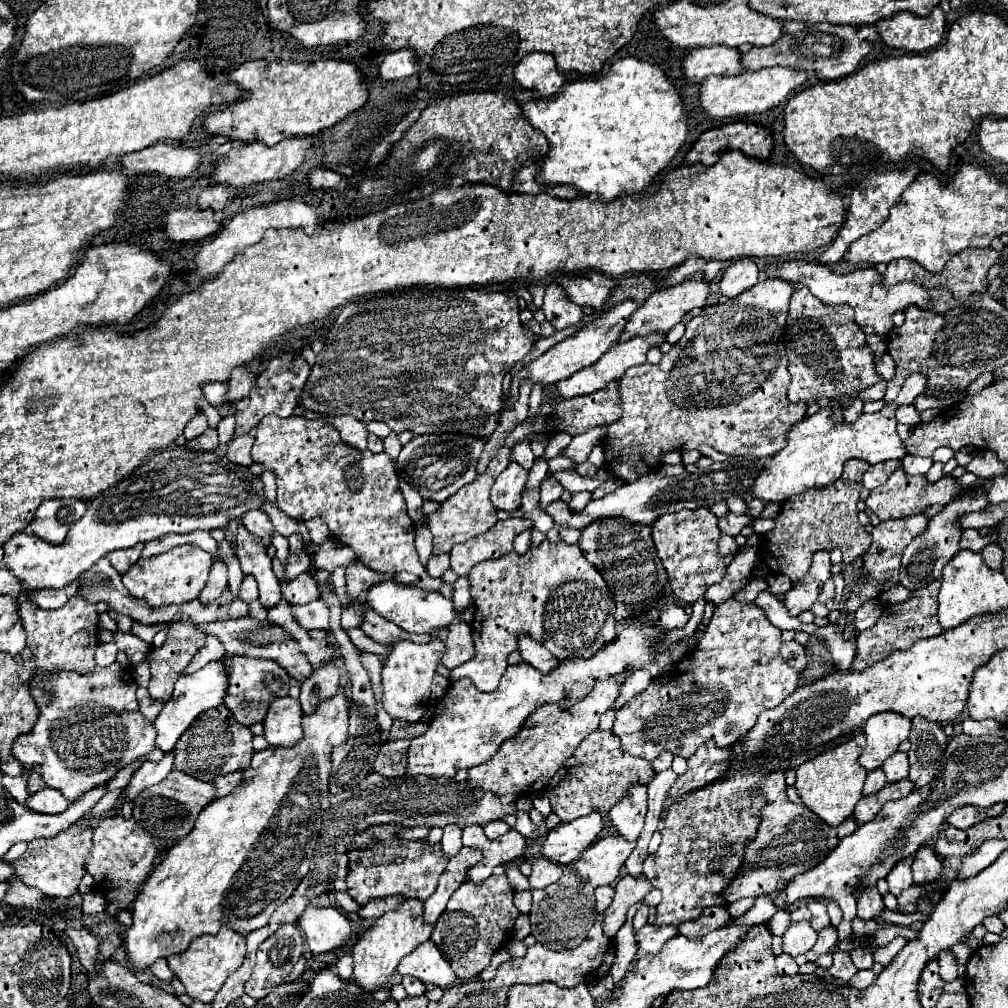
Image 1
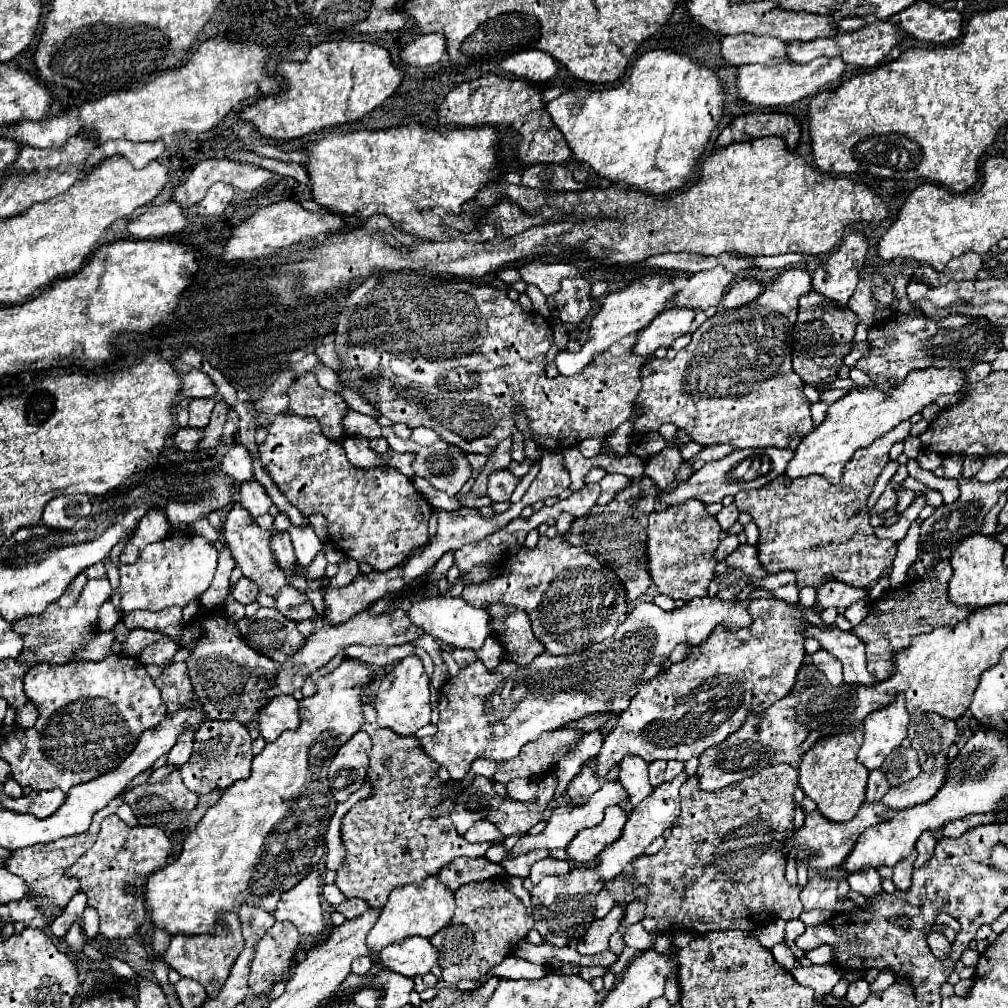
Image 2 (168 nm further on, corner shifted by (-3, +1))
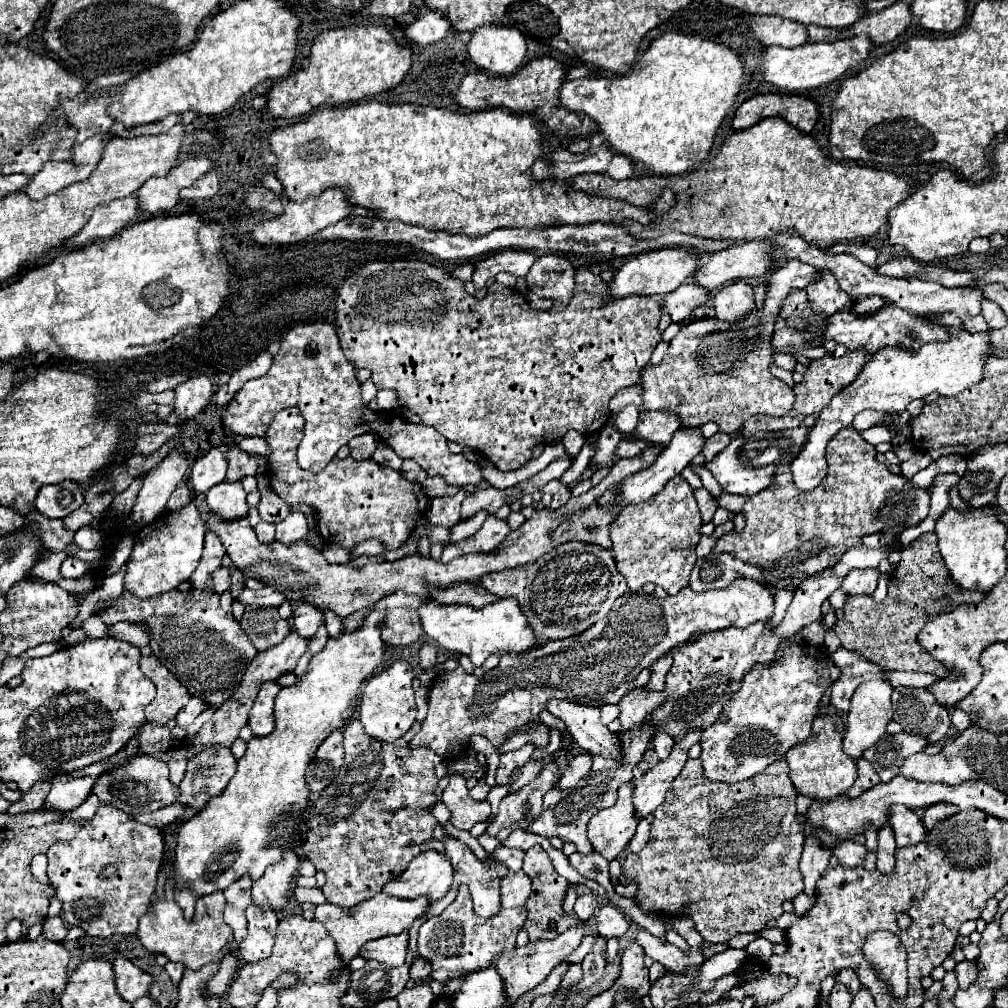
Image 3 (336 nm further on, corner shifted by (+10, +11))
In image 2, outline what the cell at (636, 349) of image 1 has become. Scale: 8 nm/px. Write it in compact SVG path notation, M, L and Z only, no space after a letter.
M665 309L645 329L641 329L635 355L653 355L659 347L671 347L673 341L685 333L691 333L695 309Z

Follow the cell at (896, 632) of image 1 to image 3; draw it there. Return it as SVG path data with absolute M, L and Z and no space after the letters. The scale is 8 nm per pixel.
M936 533L920 535L912 545L902 549L902 561L888 583L888 595L884 601L876 601L870 595L848 597L844 605L844 617L834 625L834 633L846 649L852 649L866 659L872 659L884 669L896 671L922 671L936 677L944 677L948 671L916 643L916 635L924 623L940 613L954 611L962 603L976 603L984 595L978 591L964 591L948 579L948 569L940 559Z

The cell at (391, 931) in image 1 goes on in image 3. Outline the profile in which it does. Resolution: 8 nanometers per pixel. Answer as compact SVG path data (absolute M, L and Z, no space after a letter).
M426 851L416 855L408 869L382 887L382 893L400 899L426 897L430 903L442 899L452 885L452 863L448 857Z

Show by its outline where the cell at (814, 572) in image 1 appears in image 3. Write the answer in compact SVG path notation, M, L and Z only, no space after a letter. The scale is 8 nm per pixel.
M710 553L706 557L700 557L694 563L694 569L690 575L690 589L692 591L724 589L736 577L756 579L758 583L766 585L764 571L760 567L752 567L748 563L742 563L740 559L734 559L728 553Z

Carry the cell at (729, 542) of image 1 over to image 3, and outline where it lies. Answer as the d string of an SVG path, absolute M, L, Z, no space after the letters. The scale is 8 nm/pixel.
M704 535L704 537L700 539L700 543L696 545L696 555L698 555L698 557L708 555L708 553L714 549L714 545L716 545L716 537L712 537L712 535Z

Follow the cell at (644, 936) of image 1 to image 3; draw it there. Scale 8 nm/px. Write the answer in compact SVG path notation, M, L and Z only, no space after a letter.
M602 905L596 913L596 925L598 925L598 933L606 939L610 937L622 937L630 923L626 919L624 913L620 913L614 905Z

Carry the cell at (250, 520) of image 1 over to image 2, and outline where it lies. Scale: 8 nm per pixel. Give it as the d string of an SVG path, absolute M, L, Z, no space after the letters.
M249 479L241 485L241 505L245 505L245 509L251 511L253 517L259 517L261 513L269 511L271 499L257 479Z

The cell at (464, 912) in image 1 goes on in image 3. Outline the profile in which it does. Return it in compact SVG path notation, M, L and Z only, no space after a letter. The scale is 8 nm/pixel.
M460 885L454 903L442 911L438 917L426 921L418 933L418 953L432 965L432 979L446 981L448 977L456 977L466 971L484 969L490 961L502 951L512 951L516 945L516 933L526 921L526 909L500 909L494 917L482 919L472 909L472 899L468 895L468 887Z

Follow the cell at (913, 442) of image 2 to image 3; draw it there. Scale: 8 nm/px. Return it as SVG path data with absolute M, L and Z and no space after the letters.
M874 425L870 429L864 431L864 437L872 443L872 445L878 445L882 441L892 441L894 439L894 431L886 425Z

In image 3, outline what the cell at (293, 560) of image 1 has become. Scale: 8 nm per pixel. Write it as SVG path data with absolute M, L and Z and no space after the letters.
M260 521L254 531L258 535L258 541L274 541L274 523L266 523L266 521Z

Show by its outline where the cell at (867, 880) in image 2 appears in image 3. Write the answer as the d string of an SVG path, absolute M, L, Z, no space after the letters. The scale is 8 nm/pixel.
M844 841L838 847L834 847L832 853L838 857L838 863L842 867L860 867L866 857L866 847L856 845L854 841Z

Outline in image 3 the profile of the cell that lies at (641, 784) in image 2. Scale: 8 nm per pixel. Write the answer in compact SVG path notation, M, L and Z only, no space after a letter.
M550 699L548 711L566 723L572 739L580 749L592 755L602 755L606 759L624 759L624 747L618 735L612 735L612 731L600 721L600 707L566 703L566 699Z

